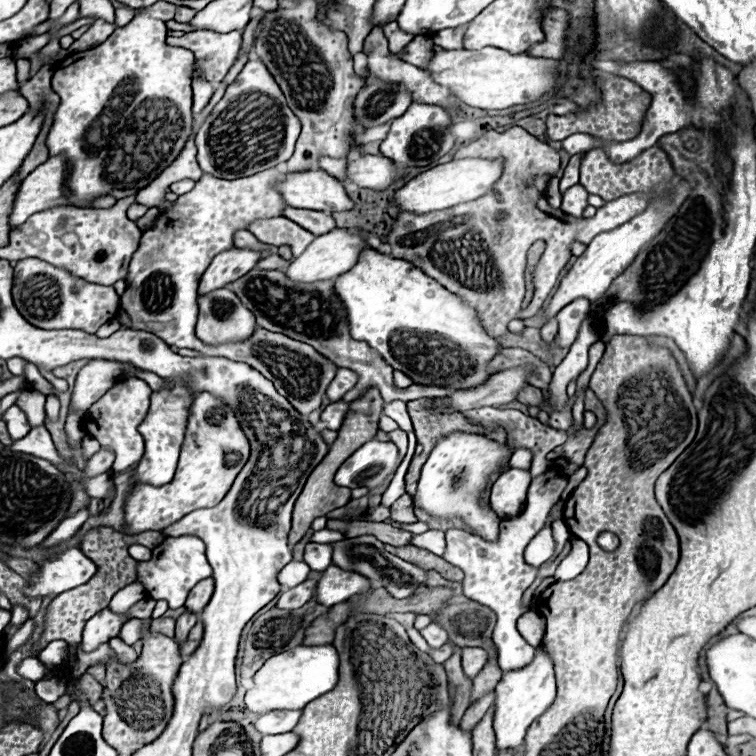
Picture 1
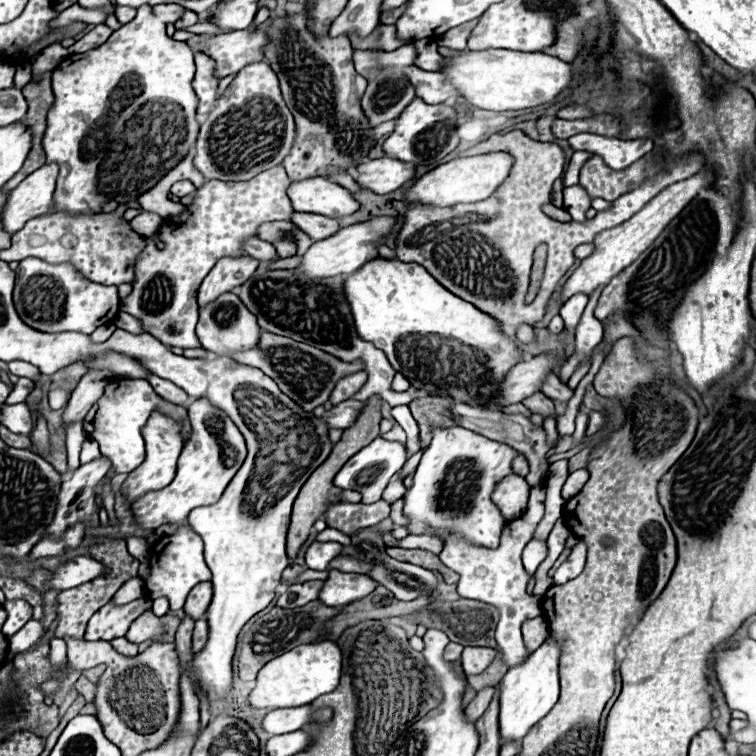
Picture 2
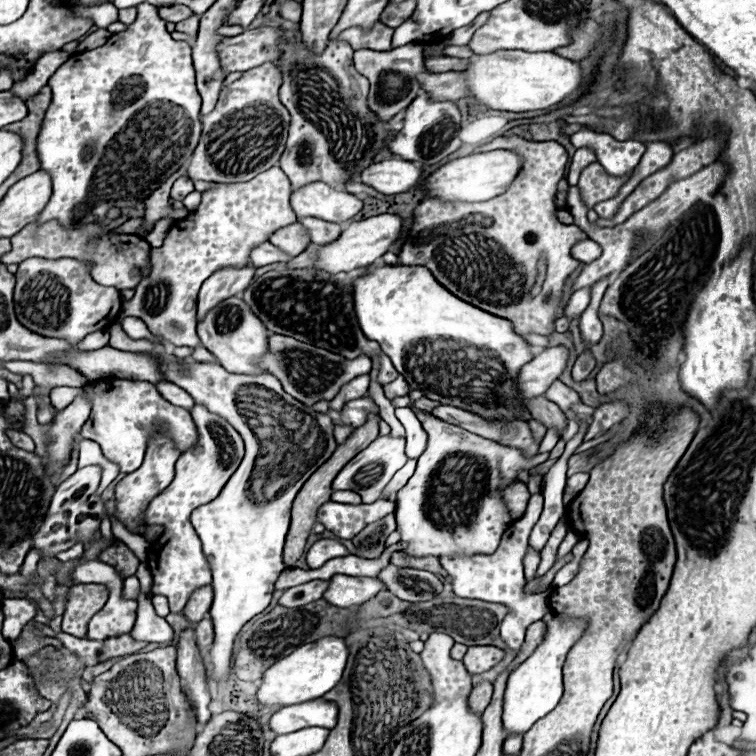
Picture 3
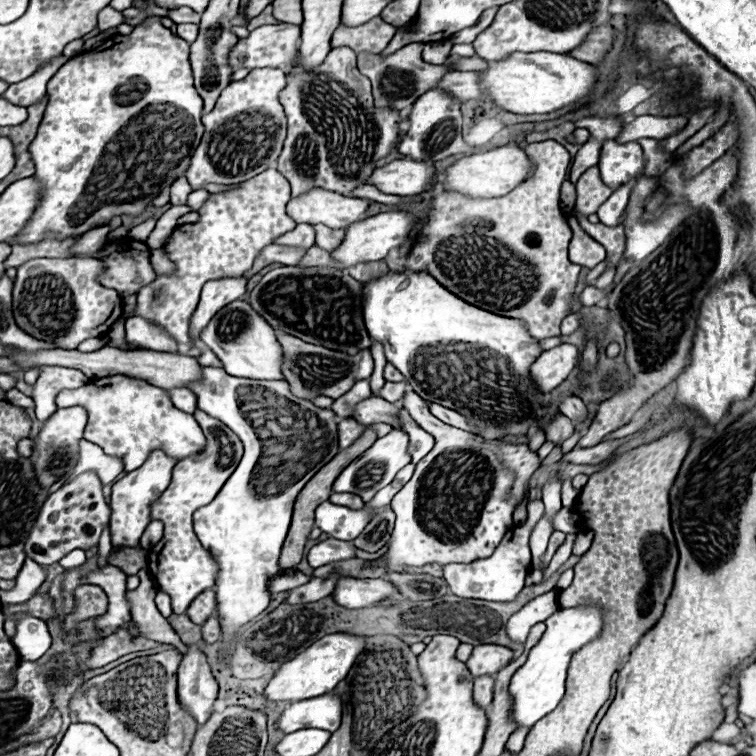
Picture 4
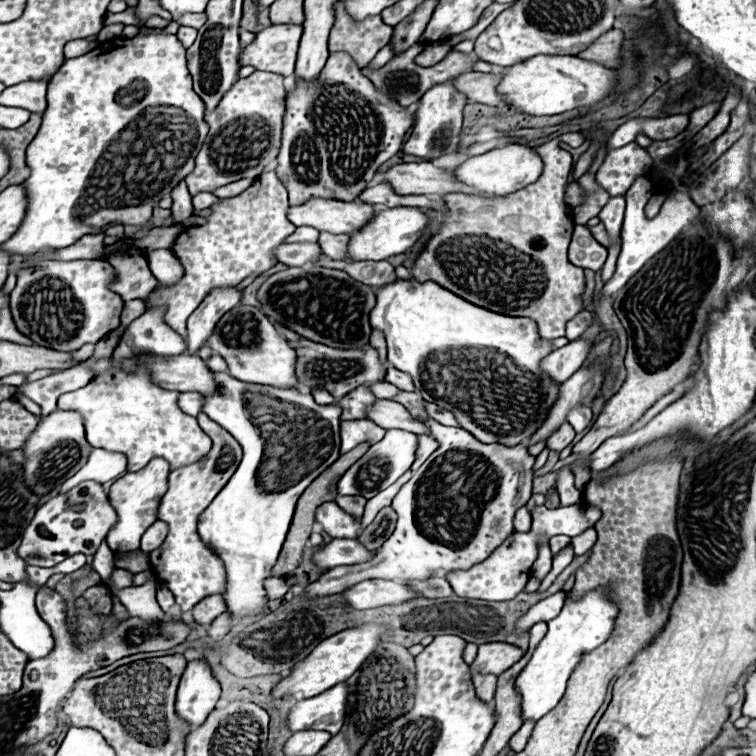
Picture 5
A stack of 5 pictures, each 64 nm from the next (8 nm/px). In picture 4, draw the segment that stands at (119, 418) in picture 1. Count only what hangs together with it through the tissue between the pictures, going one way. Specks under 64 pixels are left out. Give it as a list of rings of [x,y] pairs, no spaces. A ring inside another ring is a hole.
[[[120,374],[112,378],[98,378],[84,388],[64,390],[56,400],[58,408],[82,406],[88,412],[84,438],[92,444],[98,444],[106,454],[120,456],[126,472],[140,468],[154,450],[162,450],[170,458],[184,460],[200,454],[206,448],[204,432],[196,424],[194,416],[180,412],[172,404],[168,392],[162,388],[152,388],[152,384],[138,378]]]

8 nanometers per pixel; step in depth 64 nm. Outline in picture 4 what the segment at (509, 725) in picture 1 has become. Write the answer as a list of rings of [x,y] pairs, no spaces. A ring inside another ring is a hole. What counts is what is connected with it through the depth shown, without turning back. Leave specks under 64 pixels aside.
[[[594,604],[560,608],[544,624],[548,626],[544,636],[530,650],[526,664],[512,676],[510,682],[510,690],[514,698],[512,718],[518,722],[518,726],[534,726],[536,720],[544,718],[548,712],[552,712],[558,706],[558,702],[564,696],[564,682],[566,682],[572,654],[578,652],[582,646],[600,638],[604,630],[604,610]]]

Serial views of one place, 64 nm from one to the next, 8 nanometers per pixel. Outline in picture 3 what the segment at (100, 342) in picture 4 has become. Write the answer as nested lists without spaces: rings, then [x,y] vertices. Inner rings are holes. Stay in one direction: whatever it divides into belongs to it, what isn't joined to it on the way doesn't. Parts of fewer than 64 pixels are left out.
[[[108,330],[92,332],[88,338],[84,338],[80,342],[80,350],[98,350],[98,348],[102,348],[102,346],[108,344],[108,338],[110,338],[110,332]]]

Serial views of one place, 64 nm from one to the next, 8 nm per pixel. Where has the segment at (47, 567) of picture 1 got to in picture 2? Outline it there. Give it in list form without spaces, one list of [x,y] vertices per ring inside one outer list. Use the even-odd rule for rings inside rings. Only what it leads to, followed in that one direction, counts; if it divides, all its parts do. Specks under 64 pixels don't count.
[[[76,556],[64,566],[60,566],[56,572],[52,572],[52,580],[48,582],[48,588],[54,590],[68,590],[72,586],[86,584],[94,578],[100,578],[106,574],[106,568],[88,556]]]

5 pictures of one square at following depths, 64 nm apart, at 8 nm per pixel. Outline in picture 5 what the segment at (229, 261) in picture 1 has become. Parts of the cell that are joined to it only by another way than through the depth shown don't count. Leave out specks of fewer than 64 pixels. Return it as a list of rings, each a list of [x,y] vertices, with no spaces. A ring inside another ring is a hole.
[[[220,288],[204,298],[200,308],[196,308],[196,312],[192,312],[192,316],[188,318],[186,344],[190,354],[196,354],[208,342],[218,320],[226,312],[230,312],[238,302],[240,302],[238,288]]]

